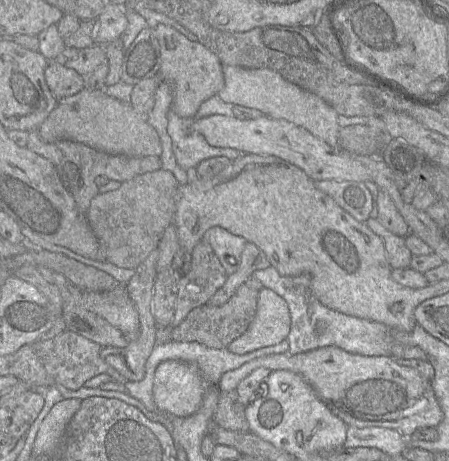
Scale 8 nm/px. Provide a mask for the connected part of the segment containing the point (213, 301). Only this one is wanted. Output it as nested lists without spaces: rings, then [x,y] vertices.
[[[247,241],[241,254],[241,260],[237,264],[237,270],[232,275],[228,275],[224,285],[216,291],[207,304],[222,306],[242,284],[245,284],[252,272],[269,266],[270,262],[265,253],[254,243]]]

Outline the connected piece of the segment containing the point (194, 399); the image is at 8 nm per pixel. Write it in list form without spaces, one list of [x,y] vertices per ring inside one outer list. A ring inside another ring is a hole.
[[[167,360],[156,368],[153,398],[159,412],[187,417],[200,409],[207,387],[195,365]]]

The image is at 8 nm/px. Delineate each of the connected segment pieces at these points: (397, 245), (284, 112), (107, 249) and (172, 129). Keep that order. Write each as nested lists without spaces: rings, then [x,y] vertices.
[[[369,217],[365,224],[382,240],[387,261],[392,269],[405,269],[410,266],[413,255],[405,245],[405,238],[391,233],[378,219]]]
[[[223,66],[224,87],[218,96],[226,103],[236,104],[261,111],[271,118],[281,118],[292,122],[335,149],[339,146],[338,113],[319,96],[287,81],[279,73],[269,68],[245,69]]]
[[[159,169],[121,183],[116,190],[99,193],[86,213],[105,261],[121,268],[136,269],[158,245],[167,226],[173,223],[179,183],[172,172]]]
[[[172,108],[168,111],[167,132],[172,140],[172,149],[178,165],[185,171],[203,160],[223,156],[231,161],[244,155],[240,150],[211,146],[192,127],[193,119],[179,117]]]

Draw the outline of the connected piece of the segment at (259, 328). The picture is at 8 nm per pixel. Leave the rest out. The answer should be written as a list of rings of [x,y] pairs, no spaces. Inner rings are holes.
[[[269,288],[259,290],[257,309],[247,330],[233,340],[227,349],[235,354],[276,345],[289,334],[291,316],[285,299]]]

